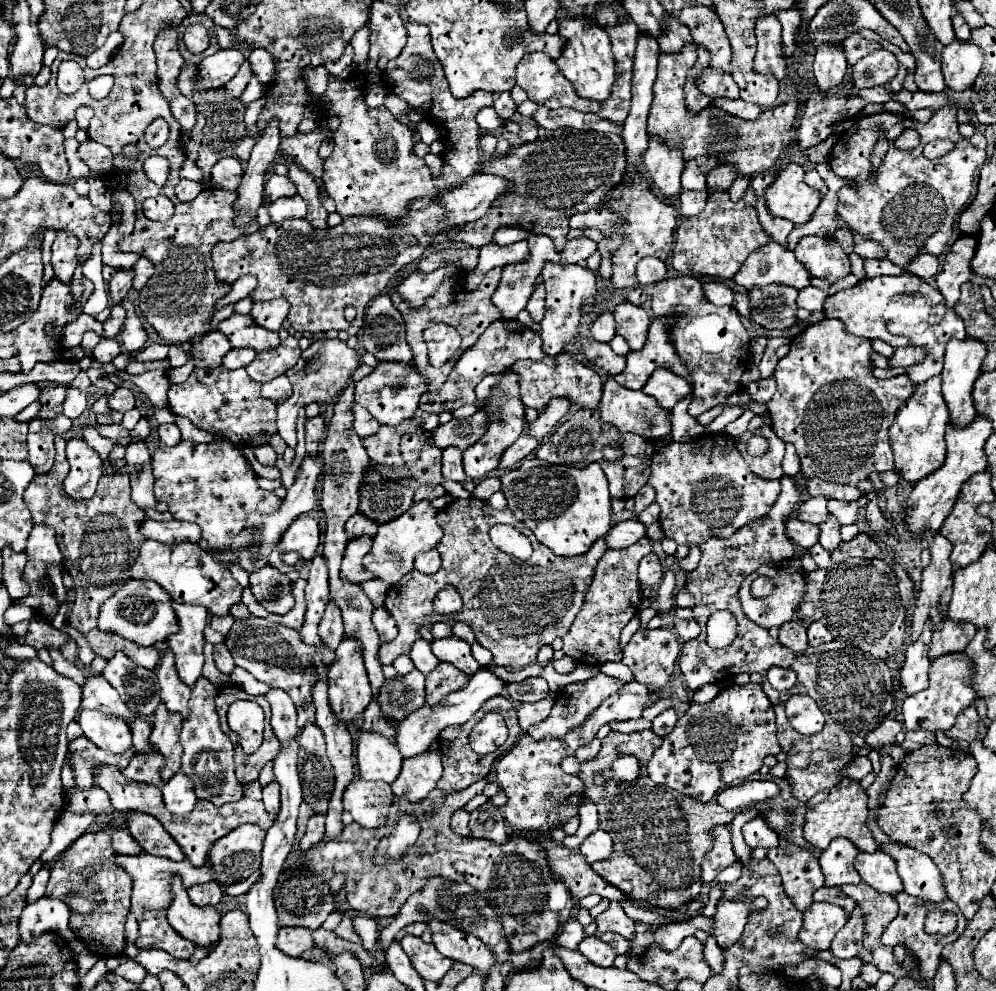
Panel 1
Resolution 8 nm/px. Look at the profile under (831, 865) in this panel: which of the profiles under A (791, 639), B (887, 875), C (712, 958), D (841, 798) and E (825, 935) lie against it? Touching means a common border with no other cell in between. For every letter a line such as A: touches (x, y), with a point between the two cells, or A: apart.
A: apart
B: touches (855, 868)
C: apart
D: touches (845, 839)
E: apart

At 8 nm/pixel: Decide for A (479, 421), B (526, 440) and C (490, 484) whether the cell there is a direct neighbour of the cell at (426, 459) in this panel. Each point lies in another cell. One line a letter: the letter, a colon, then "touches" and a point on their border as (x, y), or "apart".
A: touches (434, 442)
B: apart
C: apart

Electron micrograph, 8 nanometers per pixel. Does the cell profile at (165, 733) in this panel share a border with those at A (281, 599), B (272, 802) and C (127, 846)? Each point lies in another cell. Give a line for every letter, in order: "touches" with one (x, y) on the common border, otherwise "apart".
A: apart
B: apart
C: apart

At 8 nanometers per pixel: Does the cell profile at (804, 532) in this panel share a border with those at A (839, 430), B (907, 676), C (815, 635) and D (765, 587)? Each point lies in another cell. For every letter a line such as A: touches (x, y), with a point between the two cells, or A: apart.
A: apart
B: apart
C: apart
D: apart

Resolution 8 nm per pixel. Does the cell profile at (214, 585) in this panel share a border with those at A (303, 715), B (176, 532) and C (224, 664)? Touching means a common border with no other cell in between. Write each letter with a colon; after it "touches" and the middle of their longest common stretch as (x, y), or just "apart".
A: apart
B: touches (173, 542)
C: apart

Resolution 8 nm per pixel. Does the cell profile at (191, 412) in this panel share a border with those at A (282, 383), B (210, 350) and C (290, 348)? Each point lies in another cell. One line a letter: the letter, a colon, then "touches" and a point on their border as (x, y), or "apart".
A: touches (265, 396)
B: touches (208, 367)
C: touches (252, 378)

